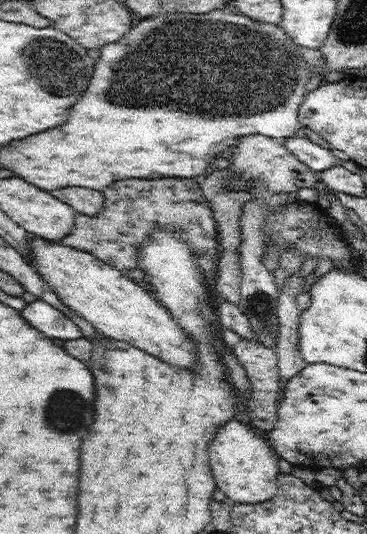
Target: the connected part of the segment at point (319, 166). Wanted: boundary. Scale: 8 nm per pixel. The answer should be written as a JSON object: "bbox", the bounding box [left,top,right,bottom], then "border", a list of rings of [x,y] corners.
{"bbox":[280,135,340,174],"border":[[[290,135],[290,137],[284,137],[280,141],[282,146],[288,150],[288,153],[317,174],[323,169],[328,169],[332,165],[338,164],[340,161],[328,148],[326,149],[312,142],[308,136],[296,137]]]}

